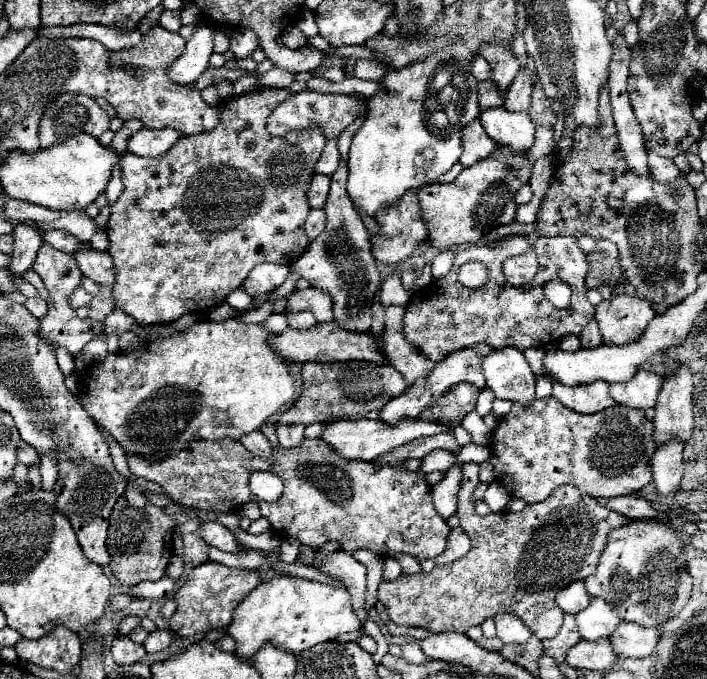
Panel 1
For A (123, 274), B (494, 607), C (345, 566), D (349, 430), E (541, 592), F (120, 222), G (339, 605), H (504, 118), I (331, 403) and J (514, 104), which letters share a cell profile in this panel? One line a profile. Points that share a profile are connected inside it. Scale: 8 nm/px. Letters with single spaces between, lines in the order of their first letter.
A F
B E
C
D
G
H
I
J

